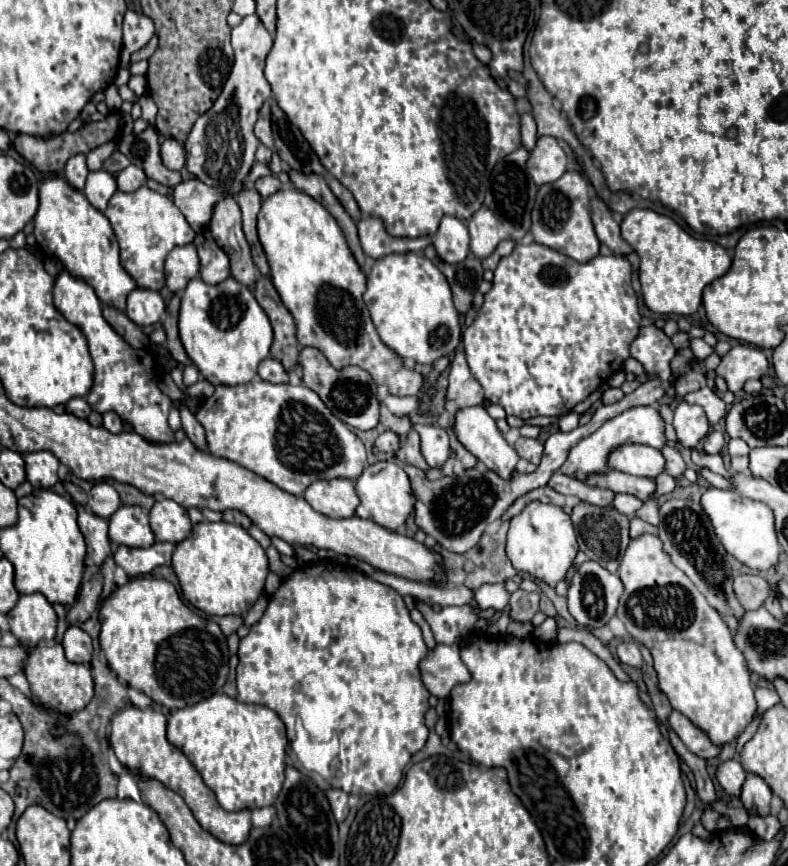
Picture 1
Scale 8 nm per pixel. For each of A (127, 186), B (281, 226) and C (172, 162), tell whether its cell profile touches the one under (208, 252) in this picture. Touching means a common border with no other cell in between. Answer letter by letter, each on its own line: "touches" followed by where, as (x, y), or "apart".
A: apart
B: apart
C: apart

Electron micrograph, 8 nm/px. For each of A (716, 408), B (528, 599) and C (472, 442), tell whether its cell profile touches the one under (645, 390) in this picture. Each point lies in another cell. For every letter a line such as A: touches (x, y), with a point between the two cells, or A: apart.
A: apart
B: apart
C: touches (500, 476)

